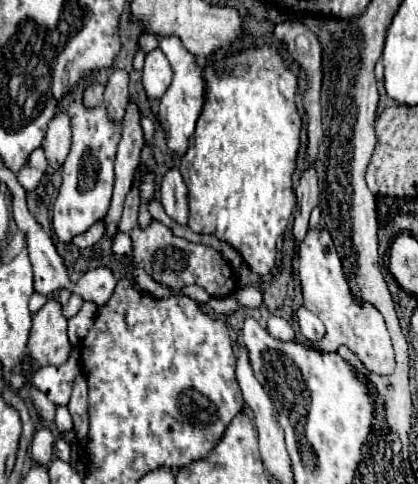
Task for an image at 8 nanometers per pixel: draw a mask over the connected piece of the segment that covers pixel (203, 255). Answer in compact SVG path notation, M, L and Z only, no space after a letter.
M134 185L124 201L119 231L132 237L136 267L144 269L156 281L166 283L172 289L172 293L180 293L182 287L192 285L192 283L204 287L208 291L208 295L212 295L212 297L226 297L234 291L236 279L234 279L232 267L222 259L222 255L218 251L214 251L212 247L190 243L182 237L176 237L166 225L162 225L156 219L152 219L152 223L148 227L140 227L138 209L140 209L140 195L138 195L138 187Z

